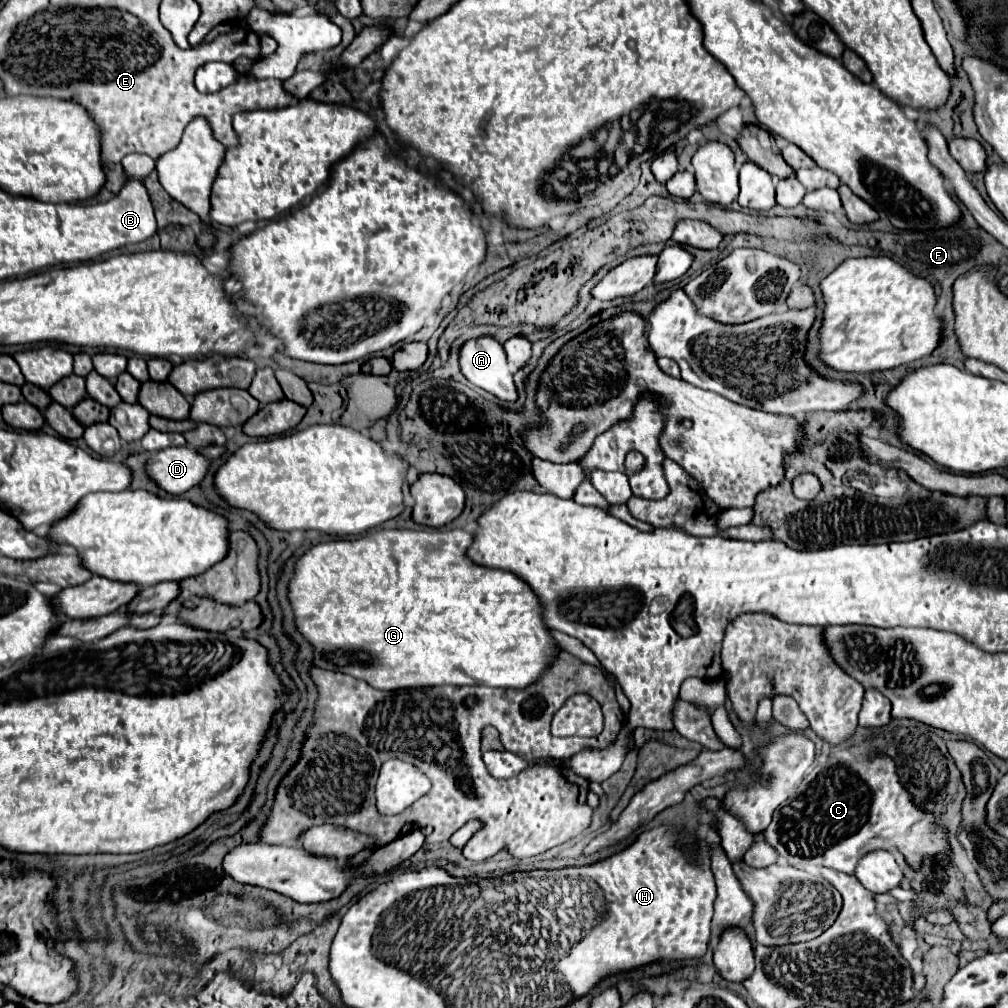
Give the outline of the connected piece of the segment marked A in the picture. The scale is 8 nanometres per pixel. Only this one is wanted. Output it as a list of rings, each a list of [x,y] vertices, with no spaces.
[[[481,336],[465,342],[459,348],[459,366],[471,384],[495,394],[501,400],[517,398],[507,354],[503,344],[495,338]]]

